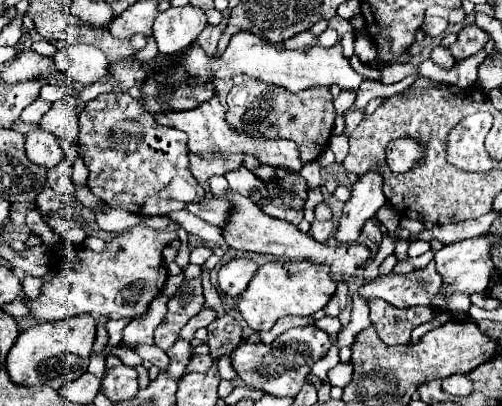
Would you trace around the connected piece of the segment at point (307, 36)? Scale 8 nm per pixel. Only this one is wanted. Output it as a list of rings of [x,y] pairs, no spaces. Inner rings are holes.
[[[303,31],[303,33],[295,35],[293,39],[283,41],[281,45],[283,45],[285,49],[307,49],[307,47],[311,47],[313,43],[315,43],[315,35],[309,33],[309,31]]]

